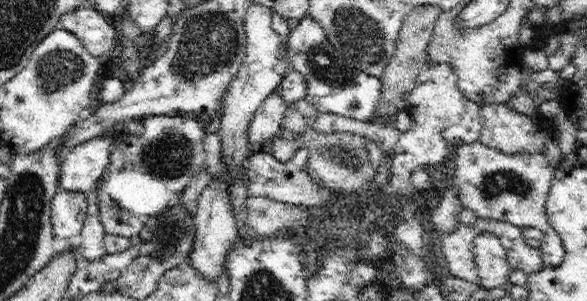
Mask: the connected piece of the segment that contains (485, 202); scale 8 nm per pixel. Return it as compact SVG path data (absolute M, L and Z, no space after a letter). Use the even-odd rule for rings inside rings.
M480 141L462 145L453 150L453 187L464 210L473 211L478 218L508 222L517 228L536 228L545 235L539 249L545 269L559 265L565 248L559 234L548 221L547 197L555 178L555 168L549 164L544 152L505 154L495 148L481 145Z

